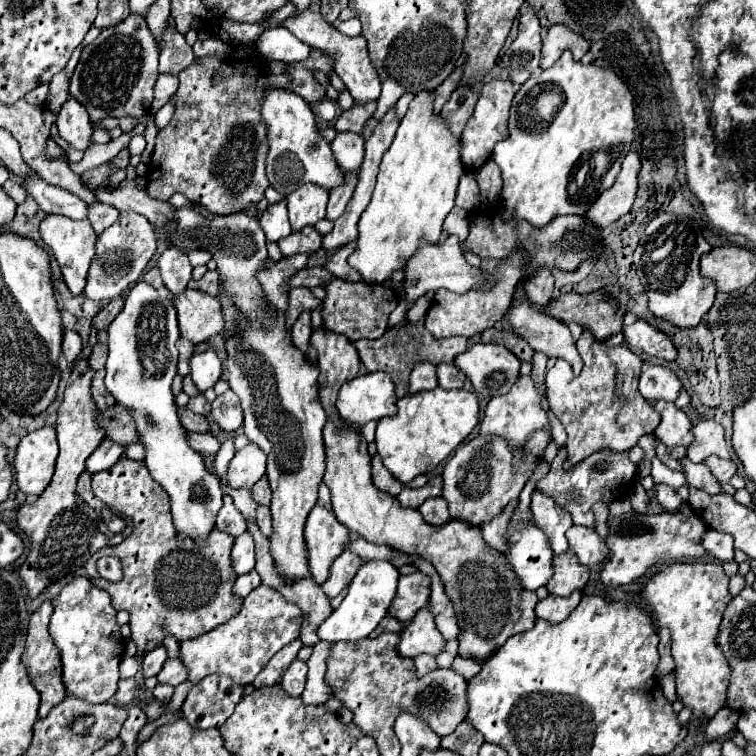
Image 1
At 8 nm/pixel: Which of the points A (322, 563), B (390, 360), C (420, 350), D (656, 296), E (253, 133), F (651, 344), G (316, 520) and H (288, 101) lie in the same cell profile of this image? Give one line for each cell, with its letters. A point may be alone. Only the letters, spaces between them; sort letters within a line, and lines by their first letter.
A G
B C
D
E
F
H

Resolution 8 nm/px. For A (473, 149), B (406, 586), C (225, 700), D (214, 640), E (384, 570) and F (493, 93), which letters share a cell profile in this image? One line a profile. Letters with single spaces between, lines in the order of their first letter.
A F
B
C
D
E

